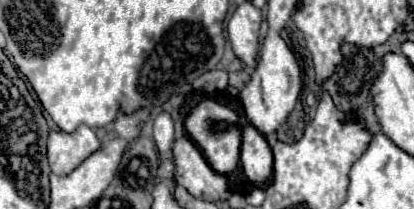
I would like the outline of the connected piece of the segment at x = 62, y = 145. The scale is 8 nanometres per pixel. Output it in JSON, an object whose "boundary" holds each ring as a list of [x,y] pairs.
{"boundary":[[[80,126],[72,134],[54,130],[48,136],[50,170],[58,176],[68,176],[90,154],[94,154],[94,150],[100,150],[100,140],[92,128]]]}

